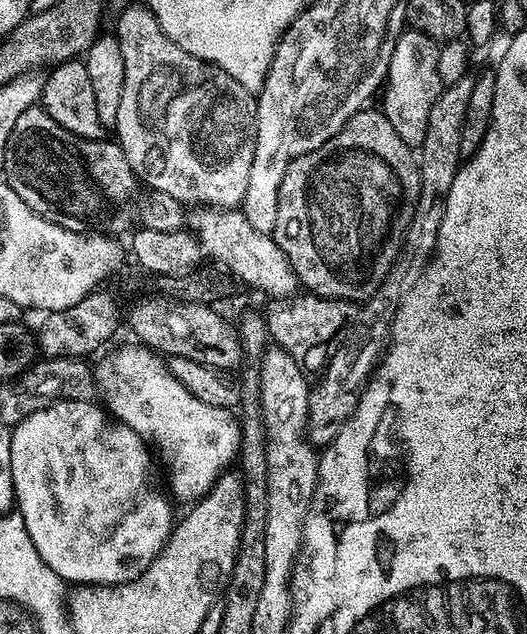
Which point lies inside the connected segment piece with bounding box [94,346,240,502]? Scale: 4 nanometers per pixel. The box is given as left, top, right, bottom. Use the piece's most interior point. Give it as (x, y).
(196, 442)

